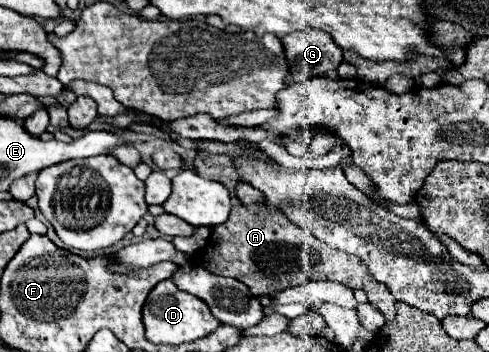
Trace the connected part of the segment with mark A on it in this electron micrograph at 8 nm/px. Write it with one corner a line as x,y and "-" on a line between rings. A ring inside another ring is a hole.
235,206
227,222
211,228
207,246
191,256
191,264
215,272
217,276
231,276
241,280
249,286
253,296
267,296
291,286
305,284
309,280
333,280
353,290
365,290
369,302
383,312
387,322
391,322
397,314
397,300
391,290
385,284
375,282
367,266
357,256
327,246
309,230
291,222
287,216
267,208

